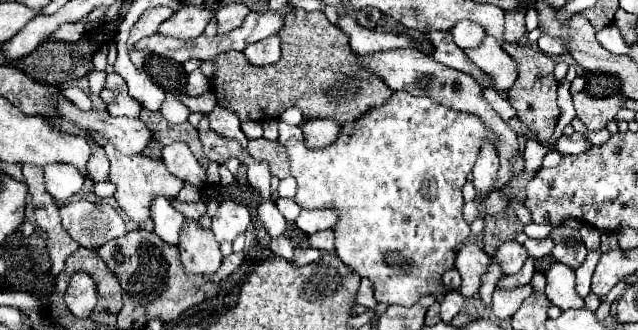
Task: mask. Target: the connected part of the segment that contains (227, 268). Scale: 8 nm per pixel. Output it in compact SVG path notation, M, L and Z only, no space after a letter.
M237 252L237 254L231 254L231 256L227 256L227 258L223 258L223 264L219 266L219 270L217 272L213 272L213 274L207 274L207 276L203 276L203 278L207 278L209 282L221 282L221 280L225 280L239 264L243 262L243 252Z

